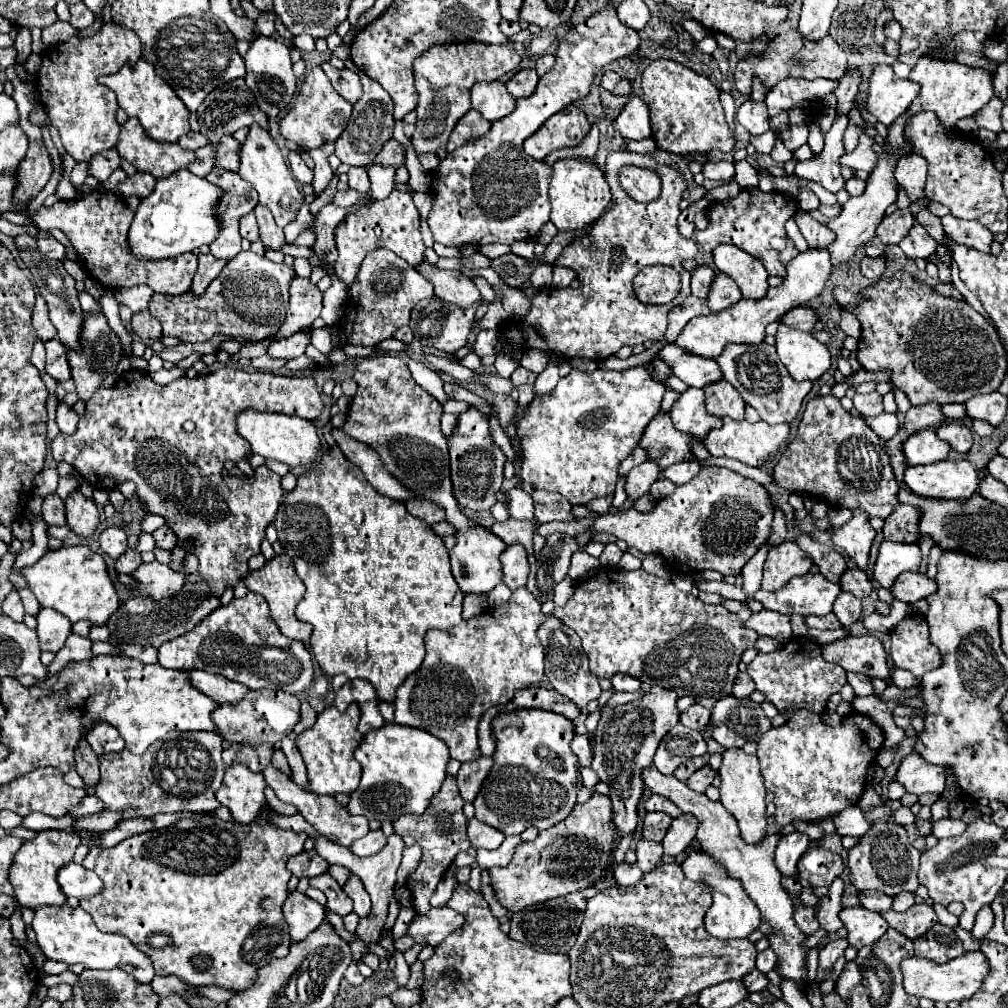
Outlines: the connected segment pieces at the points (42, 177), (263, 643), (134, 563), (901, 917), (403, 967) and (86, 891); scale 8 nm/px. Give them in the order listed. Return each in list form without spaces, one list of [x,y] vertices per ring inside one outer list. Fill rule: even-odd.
[[[29,143],[29,151],[17,171],[17,187],[13,191],[15,203],[29,203],[45,187],[51,177],[51,159],[47,149],[39,143]]]
[[[251,591],[243,599],[231,599],[229,605],[215,609],[191,631],[165,641],[159,647],[159,663],[165,669],[201,669],[249,689],[279,689],[293,695],[305,691],[313,681],[313,659],[307,647],[281,635],[265,599]]]
[[[127,549],[127,551],[117,559],[115,569],[117,569],[117,573],[127,573],[127,575],[131,575],[139,565],[141,565],[139,553],[137,553],[135,549]]]
[[[925,903],[913,905],[903,913],[889,909],[889,911],[883,911],[881,915],[889,923],[889,927],[897,929],[899,933],[903,933],[909,939],[921,937],[929,927],[933,927],[937,923],[937,913],[933,911],[931,905],[925,905]]]
[[[393,949],[393,959],[397,963],[397,967],[395,967],[397,983],[399,983],[399,987],[403,987],[407,983],[407,979],[409,979],[409,965],[407,965],[407,961],[403,957],[403,951],[399,951],[399,949]]]
[[[67,863],[65,867],[61,867],[57,881],[67,897],[77,897],[77,899],[95,897],[103,889],[103,881],[97,877],[97,873],[77,863]]]

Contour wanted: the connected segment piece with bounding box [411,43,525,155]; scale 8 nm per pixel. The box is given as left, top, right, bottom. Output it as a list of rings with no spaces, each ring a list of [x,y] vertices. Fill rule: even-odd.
[[[457,43],[457,45],[437,45],[417,57],[413,63],[415,69],[415,87],[419,93],[417,103],[417,127],[411,135],[411,145],[417,155],[435,153],[445,147],[449,135],[457,121],[471,109],[471,87],[475,83],[491,83],[501,79],[505,73],[519,67],[523,57],[522,43],[503,45],[486,43]]]

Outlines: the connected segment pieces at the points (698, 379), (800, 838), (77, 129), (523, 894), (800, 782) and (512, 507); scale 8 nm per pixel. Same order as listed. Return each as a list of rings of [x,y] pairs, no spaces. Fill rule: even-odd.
[[[665,343],[653,359],[663,359],[671,367],[673,375],[677,375],[689,387],[705,387],[707,383],[719,381],[723,377],[713,359],[683,351],[675,343]]]
[[[805,833],[783,835],[775,849],[775,863],[783,877],[797,877],[797,863],[809,849],[809,837]]]
[[[103,21],[101,29],[93,35],[93,37],[81,37],[75,35],[51,49],[45,49],[41,55],[41,67],[39,67],[39,75],[35,79],[35,89],[39,93],[39,101],[45,107],[45,111],[49,113],[51,125],[59,131],[59,137],[67,149],[67,153],[75,159],[75,161],[89,161],[93,159],[97,153],[103,153],[111,147],[117,145],[119,139],[119,131],[121,125],[115,119],[115,111],[119,109],[115,95],[111,89],[103,87],[97,83],[97,77],[101,75],[109,75],[109,73],[117,73],[117,69],[125,63],[137,63],[141,59],[141,41],[139,37],[131,31],[125,29],[113,21]]]
[[[595,791],[587,803],[575,805],[569,819],[549,827],[549,831],[541,831],[535,841],[519,843],[509,867],[495,867],[489,871],[497,901],[515,913],[523,907],[591,887],[601,879],[615,839],[617,827],[613,825],[611,799]]]
[[[797,709],[787,723],[771,727],[761,735],[757,741],[757,759],[765,787],[775,797],[777,835],[795,821],[821,821],[855,807],[867,787],[867,773],[875,765],[883,743],[885,731],[869,715],[859,711],[849,713],[841,725],[831,727],[817,713]]]
[[[511,487],[509,491],[509,515],[513,519],[533,519],[533,499],[529,493],[525,493],[523,489]]]

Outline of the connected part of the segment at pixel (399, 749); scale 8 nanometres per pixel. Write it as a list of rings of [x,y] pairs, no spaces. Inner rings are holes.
[[[385,723],[363,737],[361,745],[355,749],[355,759],[361,763],[363,771],[359,789],[351,793],[351,801],[347,805],[349,813],[377,821],[395,821],[401,815],[421,815],[427,809],[447,777],[447,763],[451,757],[447,743],[439,737],[423,729]]]

